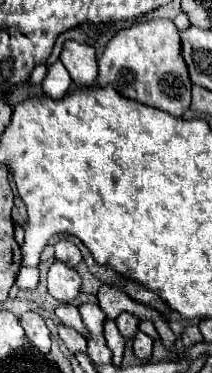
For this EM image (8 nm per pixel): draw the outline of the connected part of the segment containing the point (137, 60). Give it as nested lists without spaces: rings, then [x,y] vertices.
[[[150,20],[150,22],[142,22],[142,24],[134,24],[126,30],[120,30],[104,48],[104,54],[98,58],[98,78],[96,78],[96,86],[114,86],[114,90],[118,94],[122,94],[124,98],[136,100],[140,104],[164,110],[172,116],[182,116],[188,108],[190,108],[190,92],[192,92],[192,82],[188,78],[188,70],[186,64],[182,60],[182,52],[180,52],[180,32],[178,28],[172,24],[172,20]]]

